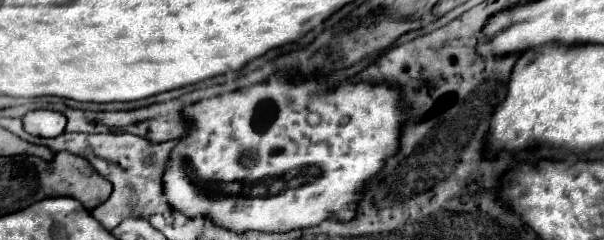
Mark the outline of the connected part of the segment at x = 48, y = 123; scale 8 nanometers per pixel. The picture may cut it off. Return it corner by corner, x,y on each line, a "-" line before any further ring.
34,110
28,112
22,118
24,130
32,136
42,136
42,138
54,138
64,132
66,128
66,118
60,112
50,112
50,110

